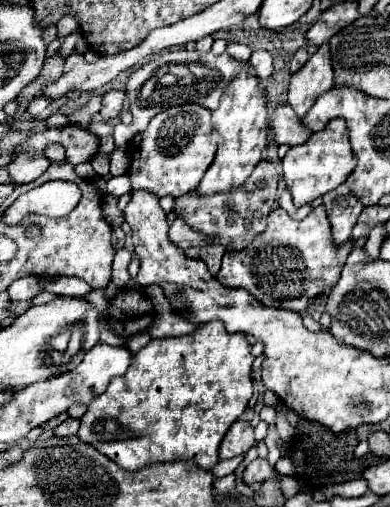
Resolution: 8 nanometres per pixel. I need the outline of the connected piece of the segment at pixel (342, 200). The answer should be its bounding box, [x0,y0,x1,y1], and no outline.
[324,184,362,246]

